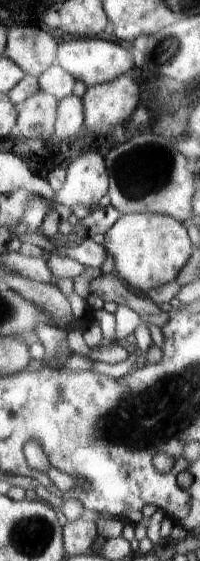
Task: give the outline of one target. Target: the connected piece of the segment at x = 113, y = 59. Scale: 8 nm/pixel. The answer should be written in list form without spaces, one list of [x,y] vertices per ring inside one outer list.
[[[74,38],[62,43],[59,47],[58,63],[66,68],[78,80],[86,83],[88,87],[97,86],[103,83],[113,82],[115,79],[125,77],[128,71],[132,71],[136,65],[134,56],[126,47],[106,41],[104,39]]]

